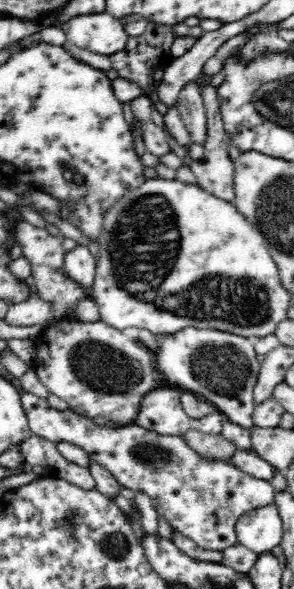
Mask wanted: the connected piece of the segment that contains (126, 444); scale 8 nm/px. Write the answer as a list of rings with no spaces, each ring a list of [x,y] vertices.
[[[17,384],[20,403],[33,435],[51,442],[67,440],[79,445],[90,459],[109,470],[119,484],[141,489],[152,498],[153,506],[174,530],[181,531],[197,546],[222,550],[237,543],[235,525],[243,513],[274,504],[275,489],[270,481],[245,474],[221,460],[205,460],[185,444],[182,436],[161,436],[136,422],[112,429],[95,425],[91,418],[77,412],[55,410],[46,398]]]

